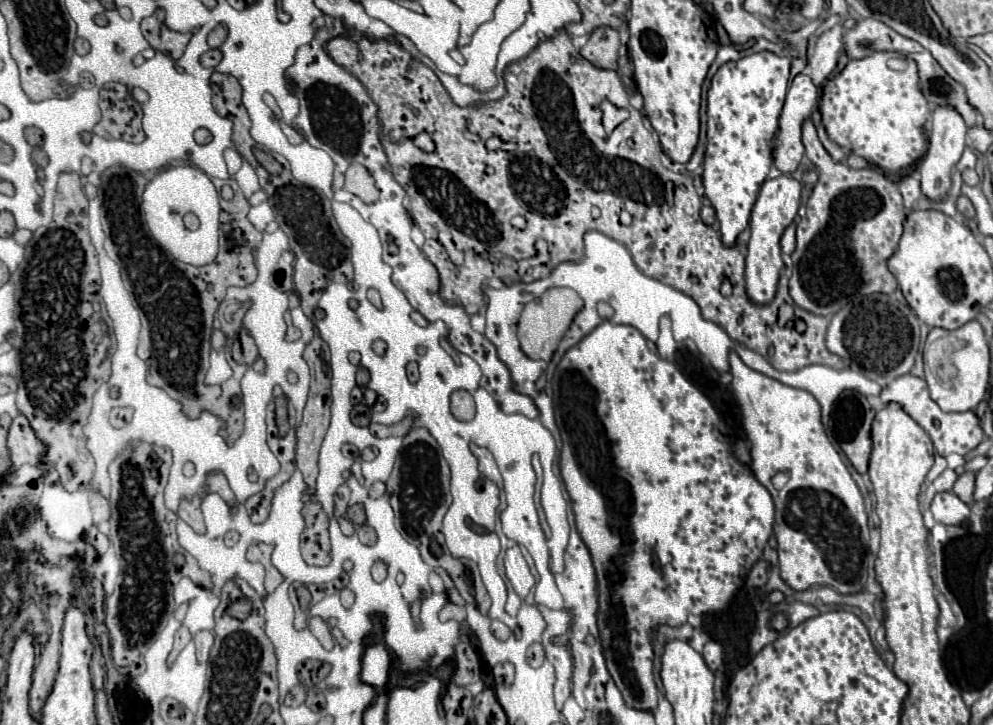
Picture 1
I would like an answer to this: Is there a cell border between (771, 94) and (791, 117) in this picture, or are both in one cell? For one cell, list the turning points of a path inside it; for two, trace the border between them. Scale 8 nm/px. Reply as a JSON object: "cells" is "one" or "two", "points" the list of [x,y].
{"cells":"two","points":[[772,165],[772,140],[778,131],[778,120],[785,104],[790,82]]}

